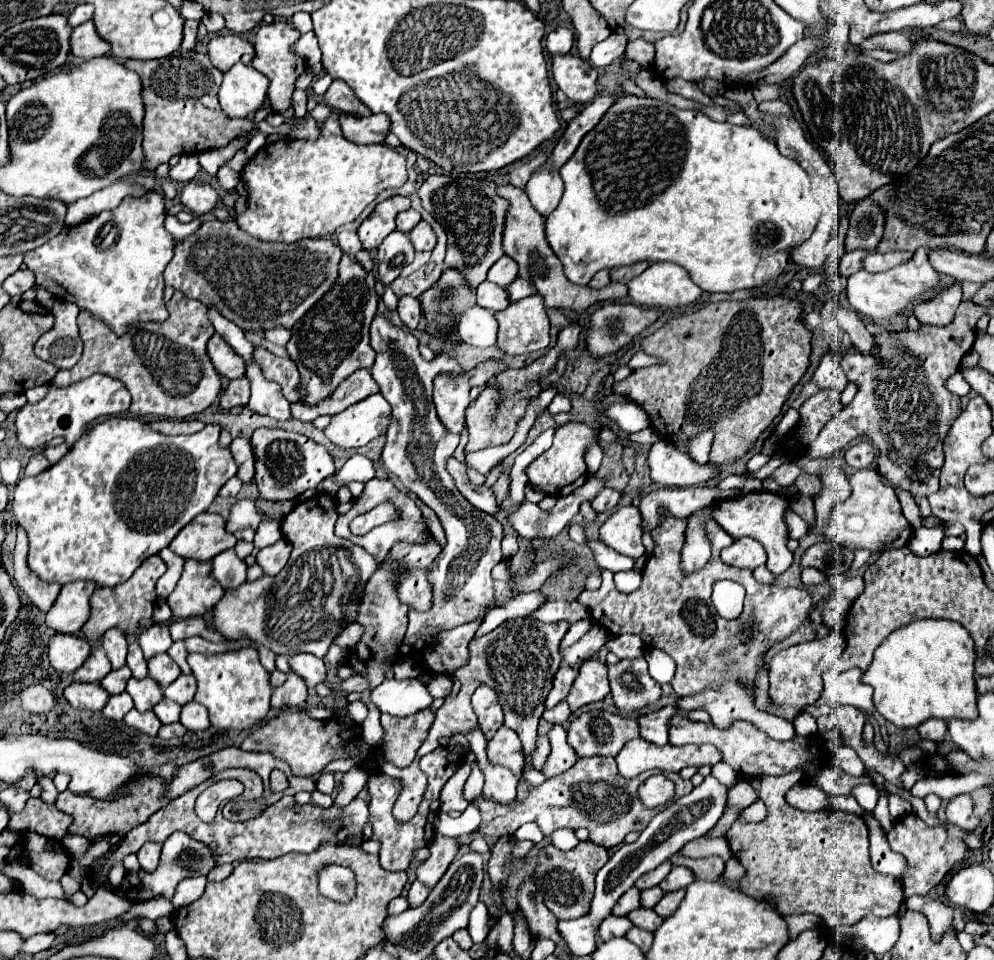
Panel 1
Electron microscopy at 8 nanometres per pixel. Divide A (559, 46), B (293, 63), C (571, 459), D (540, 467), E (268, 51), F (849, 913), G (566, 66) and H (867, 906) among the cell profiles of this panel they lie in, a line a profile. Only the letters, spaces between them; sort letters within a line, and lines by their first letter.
A
B E
C D
F H
G

